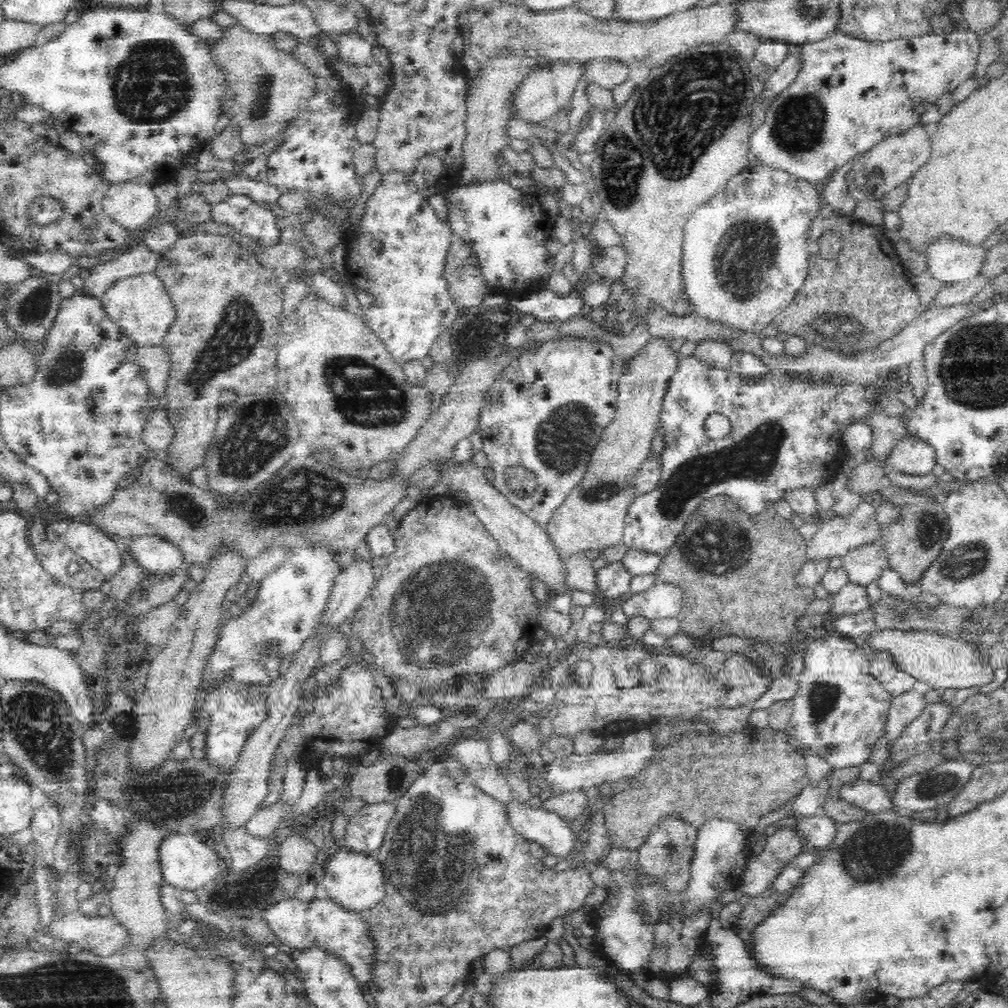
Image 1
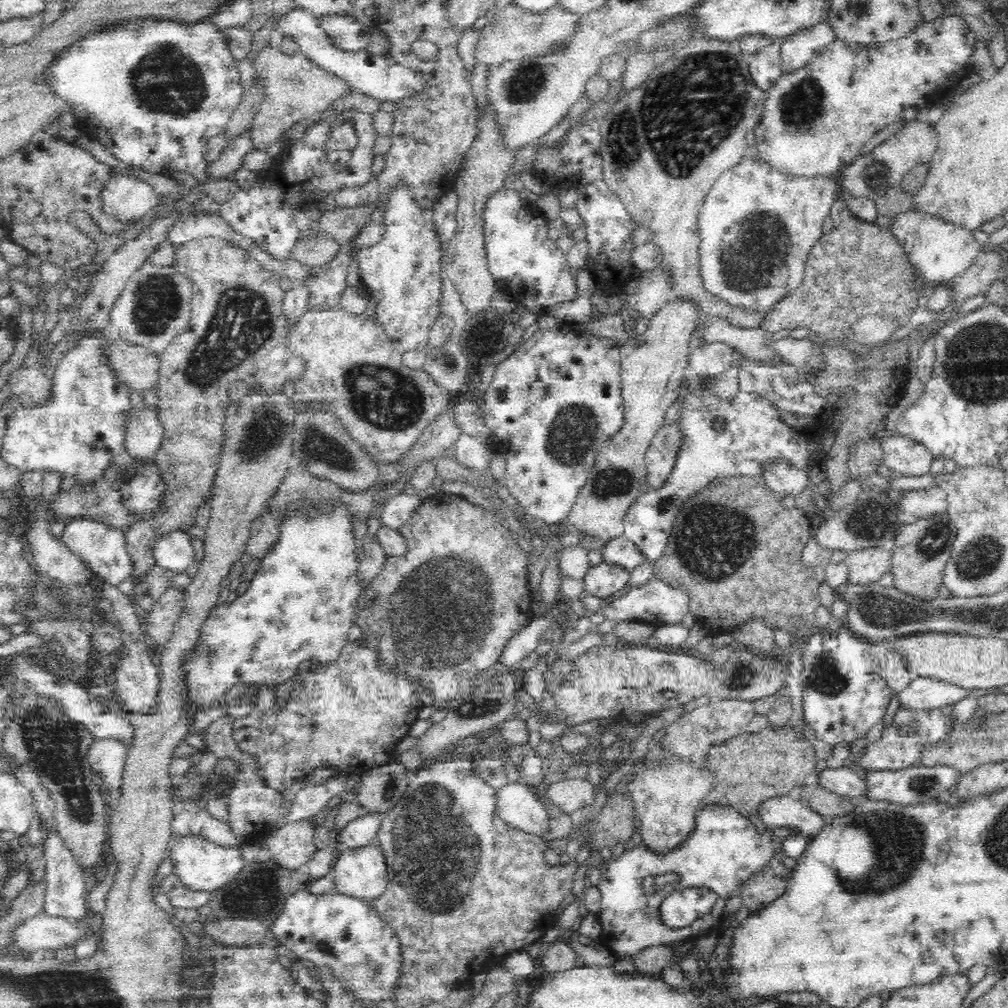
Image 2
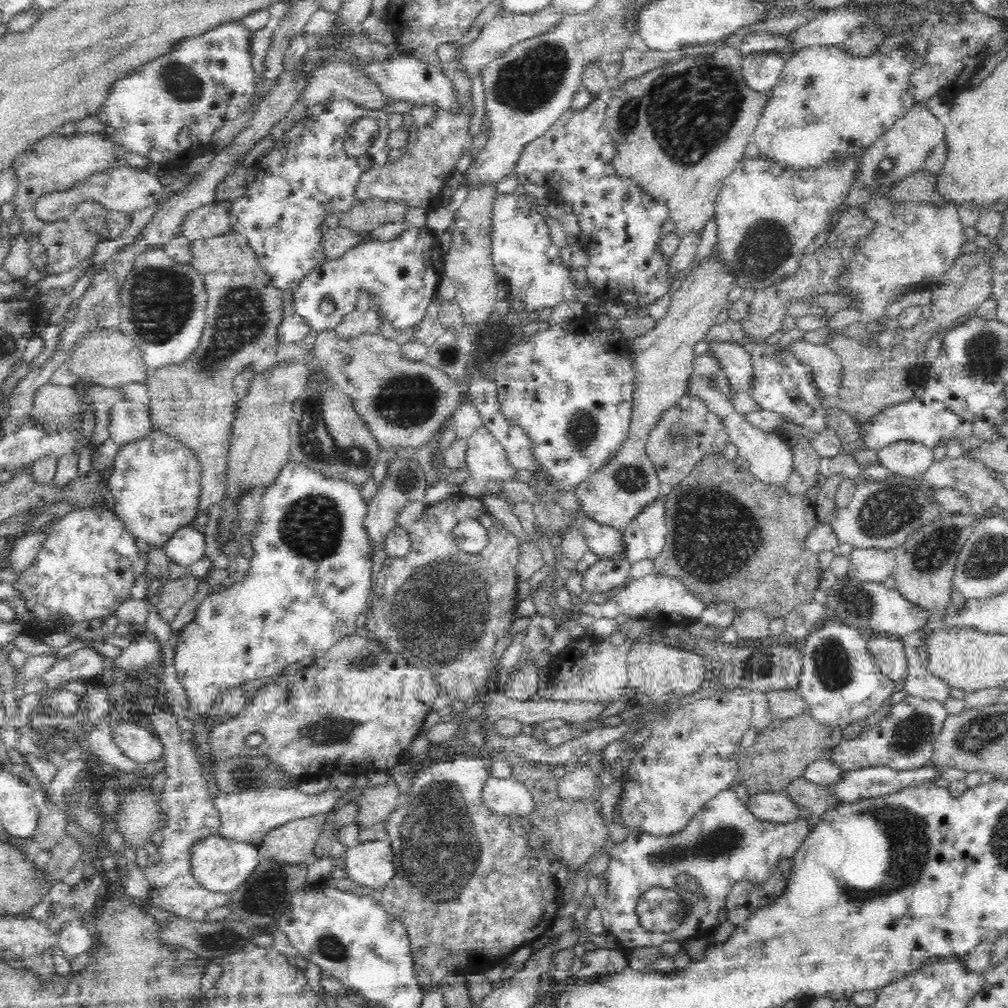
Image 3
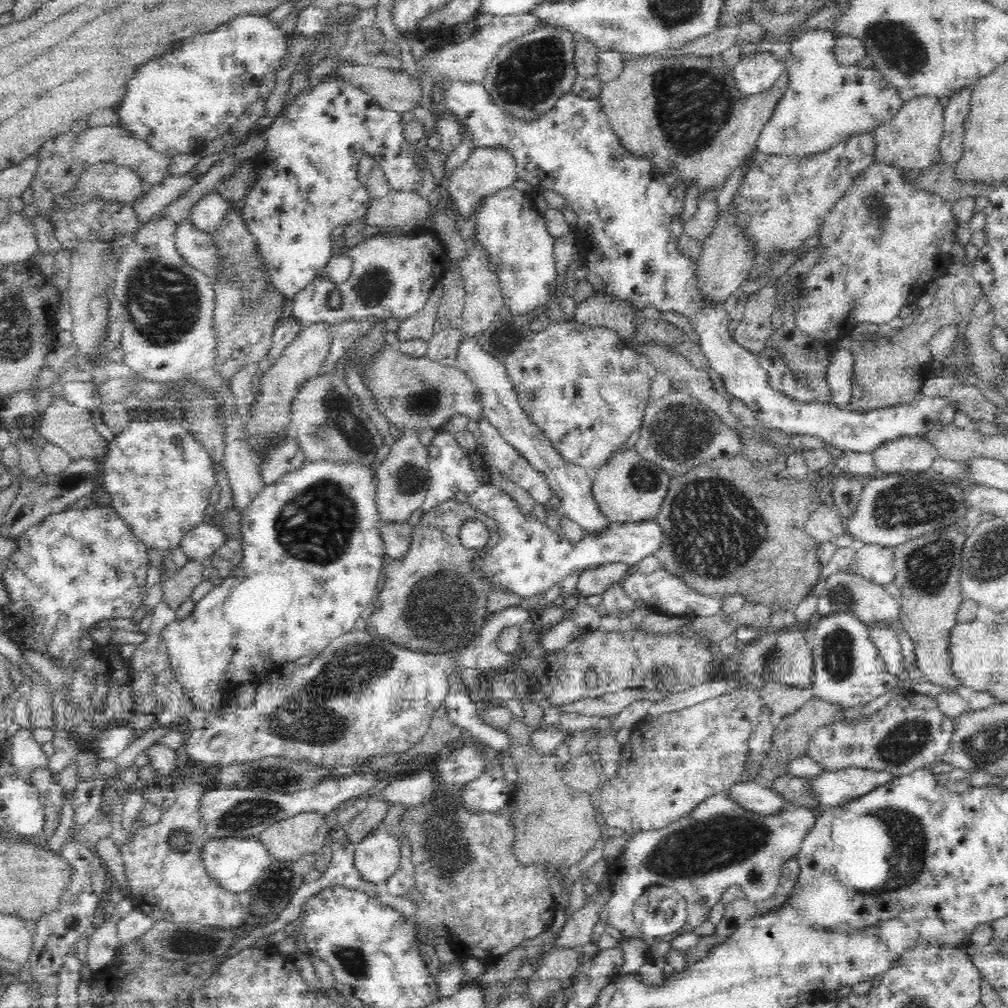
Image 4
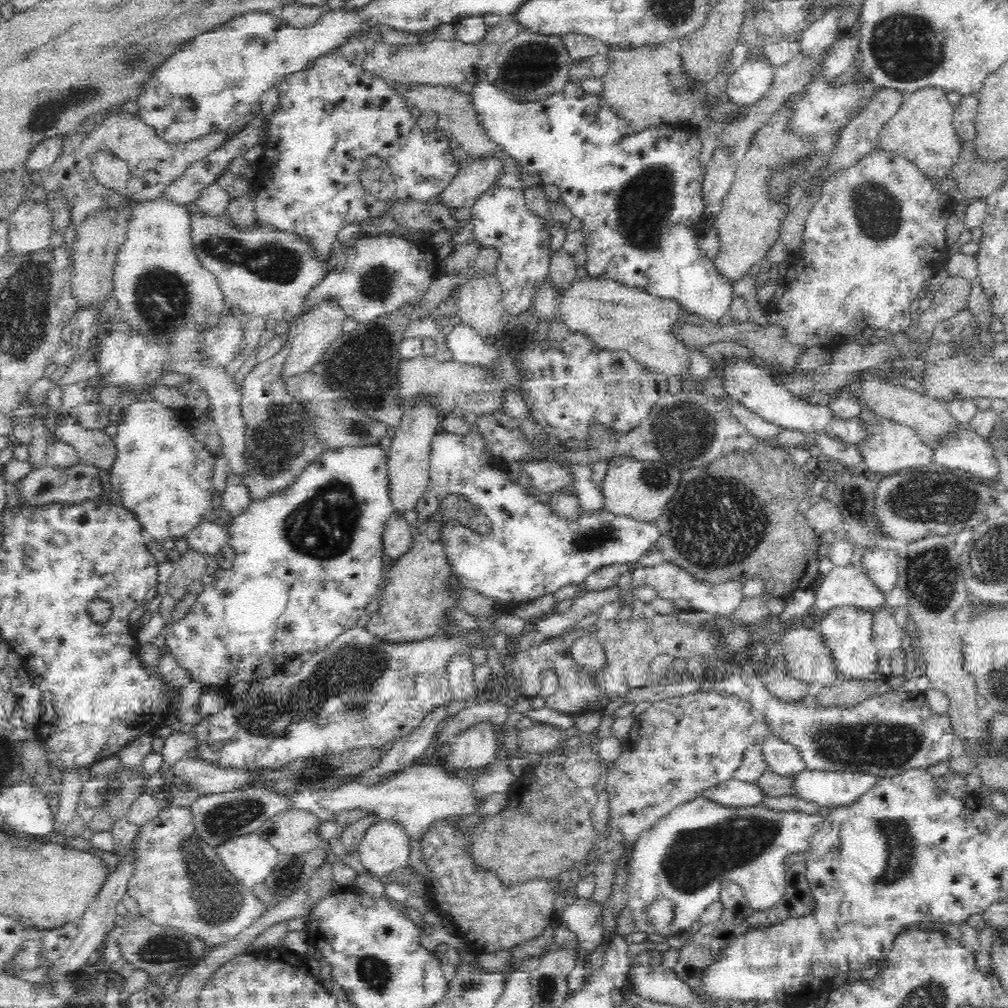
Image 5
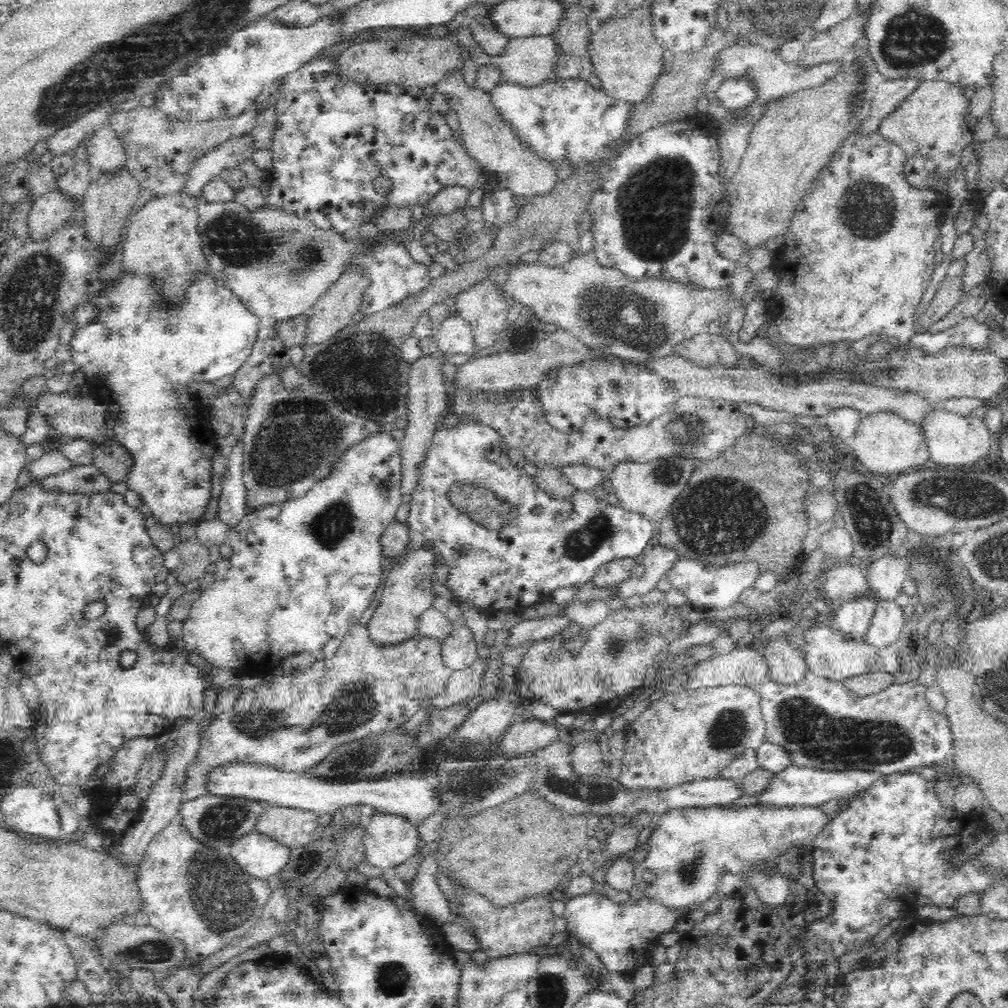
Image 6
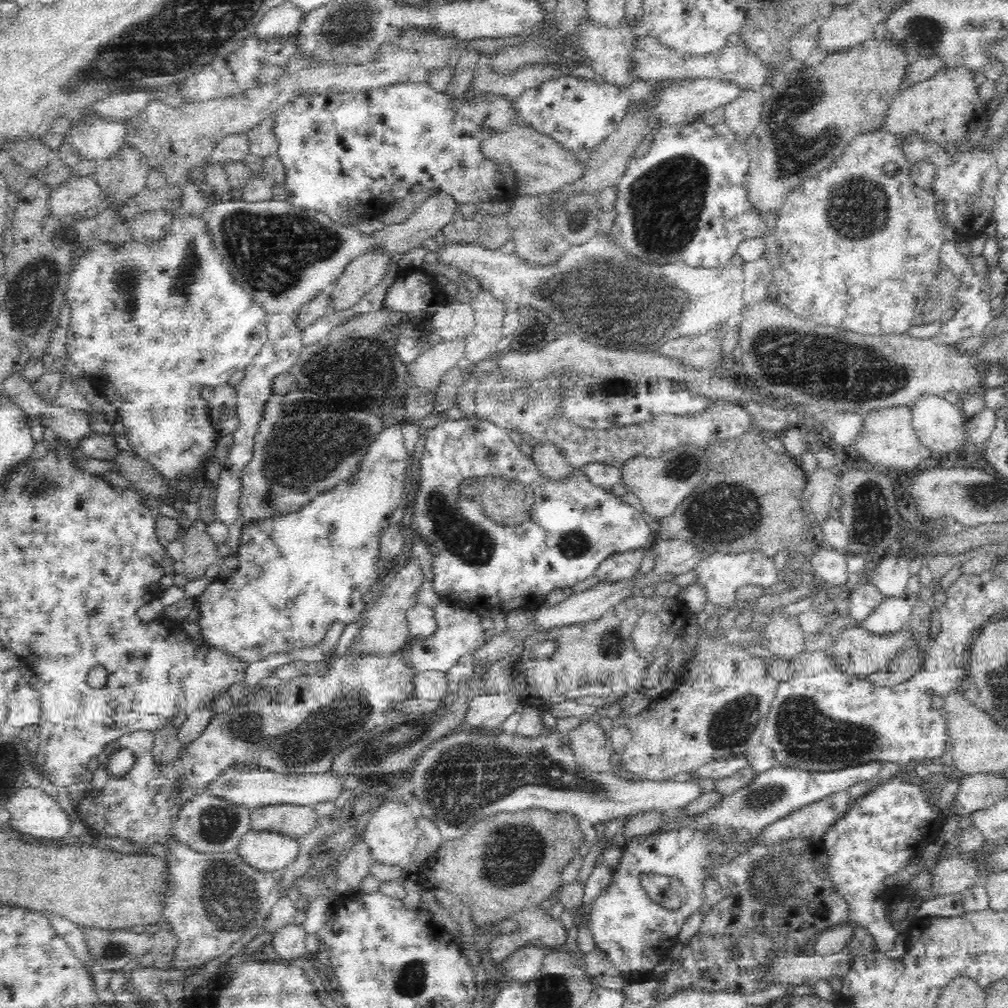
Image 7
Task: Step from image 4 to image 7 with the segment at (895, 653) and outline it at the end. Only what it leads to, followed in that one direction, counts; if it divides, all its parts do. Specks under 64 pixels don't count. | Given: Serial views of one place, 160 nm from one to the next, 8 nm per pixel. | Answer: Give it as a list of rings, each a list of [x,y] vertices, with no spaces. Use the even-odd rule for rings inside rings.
[[[885,597],[875,608],[874,612],[860,622],[867,631],[884,634],[893,633],[906,628],[910,622],[913,605],[910,597]]]

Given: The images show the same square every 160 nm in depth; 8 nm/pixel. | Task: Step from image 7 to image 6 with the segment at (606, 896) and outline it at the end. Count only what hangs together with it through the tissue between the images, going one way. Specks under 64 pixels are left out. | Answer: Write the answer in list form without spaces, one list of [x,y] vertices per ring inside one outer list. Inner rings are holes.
[[[788,765],[780,772],[773,773],[769,783],[758,796],[757,806],[782,807],[809,807],[826,804],[830,800],[847,800],[856,793],[865,791],[876,780],[882,780],[885,774],[872,769],[848,769],[845,771],[829,771],[808,767]],[[591,892],[590,895],[584,897],[568,899],[563,917],[566,921],[564,929],[572,933],[580,941],[580,944],[598,952],[609,970],[627,975],[636,971],[640,965],[652,964],[650,952],[652,952],[654,946],[659,944],[658,938],[662,934],[676,931],[683,915],[685,915],[685,910],[666,908],[660,902],[646,897],[636,900],[636,902],[631,902],[630,899],[628,902],[616,902],[616,900],[610,900],[610,898],[600,895],[598,892]]]

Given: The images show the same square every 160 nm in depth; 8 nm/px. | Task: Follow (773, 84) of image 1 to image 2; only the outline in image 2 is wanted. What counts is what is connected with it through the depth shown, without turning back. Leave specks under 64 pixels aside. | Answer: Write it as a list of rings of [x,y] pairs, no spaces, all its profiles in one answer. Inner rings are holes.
[[[828,20],[798,29],[780,40],[782,74],[803,67],[816,53],[838,40],[836,29]]]

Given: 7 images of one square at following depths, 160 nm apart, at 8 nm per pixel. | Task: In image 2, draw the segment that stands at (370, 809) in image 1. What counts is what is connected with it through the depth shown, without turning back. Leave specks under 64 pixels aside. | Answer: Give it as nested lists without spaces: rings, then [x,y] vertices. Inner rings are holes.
[[[368,813],[349,822],[343,829],[338,830],[341,848],[358,848],[370,843],[377,843],[377,834],[381,820],[379,814]]]

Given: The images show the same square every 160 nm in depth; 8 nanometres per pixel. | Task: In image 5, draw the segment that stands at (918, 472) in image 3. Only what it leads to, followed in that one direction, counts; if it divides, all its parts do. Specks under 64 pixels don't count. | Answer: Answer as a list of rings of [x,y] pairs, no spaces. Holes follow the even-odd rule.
[[[860,406],[859,420],[867,430],[868,436],[857,445],[862,460],[862,471],[877,478],[892,475],[907,469],[926,470],[932,467],[933,448],[927,446],[916,432],[904,424],[874,414],[868,408]]]

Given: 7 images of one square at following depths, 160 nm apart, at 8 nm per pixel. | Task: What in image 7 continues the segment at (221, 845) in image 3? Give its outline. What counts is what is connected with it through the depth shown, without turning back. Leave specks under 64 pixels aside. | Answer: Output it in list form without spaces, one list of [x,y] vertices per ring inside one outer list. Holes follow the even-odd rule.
[[[250,830],[242,837],[238,853],[255,869],[271,873],[288,866],[298,855],[301,841],[284,833]]]

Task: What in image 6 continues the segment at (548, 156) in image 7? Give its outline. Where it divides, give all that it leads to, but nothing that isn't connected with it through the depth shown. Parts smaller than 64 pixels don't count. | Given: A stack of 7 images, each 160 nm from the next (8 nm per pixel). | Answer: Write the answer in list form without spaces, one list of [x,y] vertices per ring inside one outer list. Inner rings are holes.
[[[458,70],[450,72],[434,86],[434,94],[450,97],[450,108],[457,112],[462,140],[468,147],[468,153],[476,157],[488,172],[506,175],[509,182],[507,187],[515,196],[545,196],[554,190],[560,180],[556,163],[542,157],[516,133],[512,121],[506,119],[492,103],[491,91],[468,86]]]

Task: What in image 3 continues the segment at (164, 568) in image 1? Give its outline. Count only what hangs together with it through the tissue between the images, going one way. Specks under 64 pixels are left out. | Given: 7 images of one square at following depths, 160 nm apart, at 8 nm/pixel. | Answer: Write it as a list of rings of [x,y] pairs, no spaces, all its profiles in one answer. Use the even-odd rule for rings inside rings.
[[[193,526],[180,528],[164,550],[172,562],[188,568],[205,557],[206,536]]]

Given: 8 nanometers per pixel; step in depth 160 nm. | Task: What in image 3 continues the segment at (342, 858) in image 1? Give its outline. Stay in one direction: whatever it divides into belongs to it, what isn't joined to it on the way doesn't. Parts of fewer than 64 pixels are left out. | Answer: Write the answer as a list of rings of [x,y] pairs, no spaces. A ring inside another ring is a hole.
[[[365,841],[345,854],[345,876],[361,886],[373,888],[377,895],[396,874],[390,841]]]

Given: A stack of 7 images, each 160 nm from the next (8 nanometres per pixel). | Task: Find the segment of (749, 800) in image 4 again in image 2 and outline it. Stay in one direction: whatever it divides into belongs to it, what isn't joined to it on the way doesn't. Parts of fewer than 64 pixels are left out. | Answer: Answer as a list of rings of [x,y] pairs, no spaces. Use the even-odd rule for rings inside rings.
[[[795,793],[768,797],[760,801],[758,816],[768,828],[797,828],[805,836],[813,838],[821,831],[826,820],[809,806],[803,804]]]

